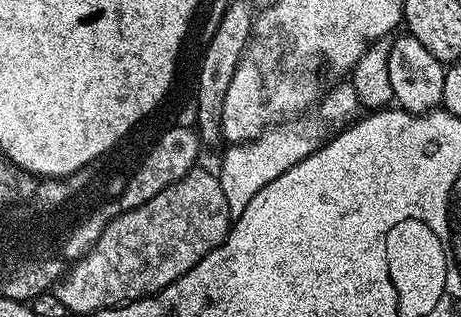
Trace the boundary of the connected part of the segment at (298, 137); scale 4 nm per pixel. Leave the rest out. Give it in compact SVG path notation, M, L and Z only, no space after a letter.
M344 79L344 81L336 84L328 93L326 91L316 101L309 113L296 116L281 125L269 128L250 142L227 146L220 165L220 171L218 170L218 178L222 185L222 193L226 196L228 212L231 213L232 217L235 219L241 215L259 189L264 189L275 178L280 177L282 173L286 173L287 169L292 169L299 161L316 152L322 143L327 143L333 135L345 129L348 124L355 120L355 117L359 114L357 111L360 111L360 108L361 104L352 81Z

